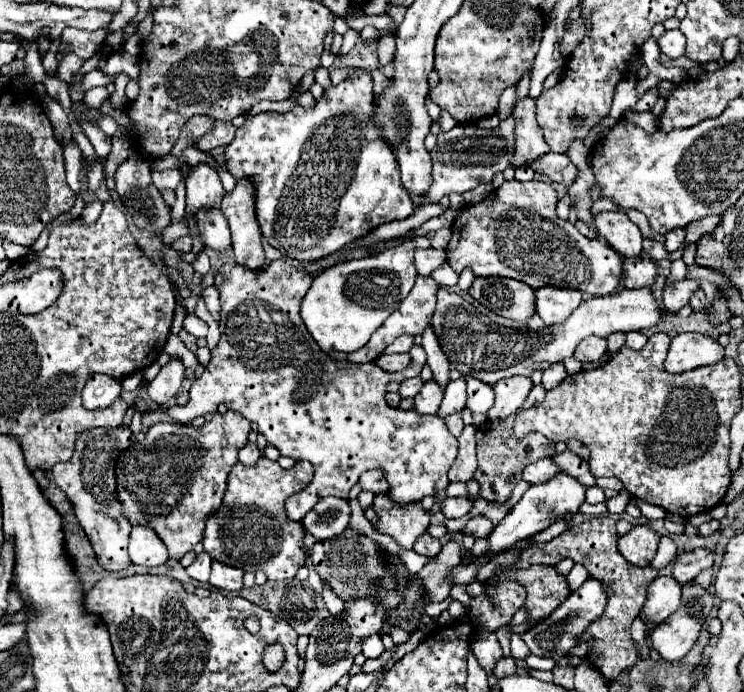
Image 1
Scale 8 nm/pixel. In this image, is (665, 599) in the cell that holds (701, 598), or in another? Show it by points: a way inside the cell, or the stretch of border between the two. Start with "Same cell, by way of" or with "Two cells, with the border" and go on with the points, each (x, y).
Two cells, with the border (648, 631), (654, 630), (656, 626), (665, 622), (667, 617), (680, 607), (682, 586)

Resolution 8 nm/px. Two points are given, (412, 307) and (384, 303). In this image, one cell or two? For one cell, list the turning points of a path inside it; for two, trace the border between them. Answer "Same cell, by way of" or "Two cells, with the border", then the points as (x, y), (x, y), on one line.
Two cells, with the border (348, 354), (362, 349), (371, 340), (371, 335), (379, 329), (409, 296), (411, 289), (415, 286), (418, 275)

